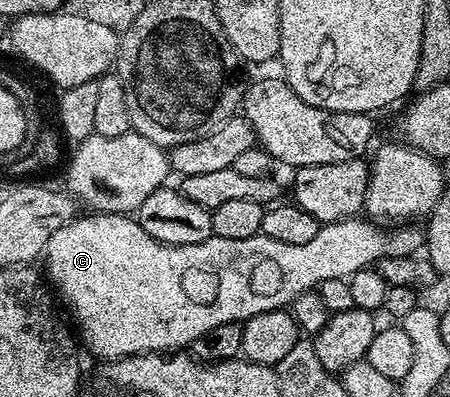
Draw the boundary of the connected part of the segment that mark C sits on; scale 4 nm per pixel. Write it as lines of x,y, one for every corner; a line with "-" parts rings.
93,212
88,216
92,217
80,215
77,216
75,221
58,227
58,231
54,231
54,235
50,235
42,257
43,260
48,260
46,277
50,282
51,288
57,294
60,292
64,296
64,301
68,304
68,309
72,312
73,319
76,320
74,329
82,342
83,348
85,345
96,357
108,357
107,360
109,362
118,361
122,357
135,357
137,353
183,350
185,347
191,346
192,342
198,340
202,335
214,331
214,327
243,323
254,315
262,315
266,311
274,311
275,309
291,306
292,300
298,295
313,292
326,279
347,279
353,277
359,269
375,266
376,262
383,257
411,257
419,254
425,248
424,235
419,228
416,230
412,229
416,227
381,227
377,222
365,219
360,215
348,217
344,221
335,221
329,225
321,224
318,235
314,235
314,239
310,239
310,243
298,243
297,245
278,243
278,239
270,239
263,235
244,239
224,239
213,235
210,239
206,239
202,243
194,243
193,245
164,245
158,239
146,235
146,231
142,231
139,220
133,219
131,216
123,213
97,212

